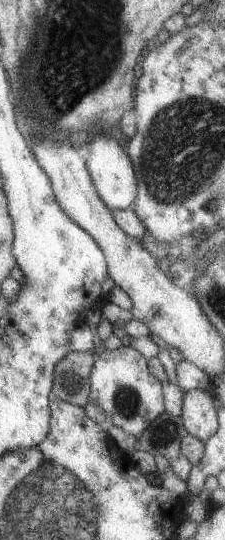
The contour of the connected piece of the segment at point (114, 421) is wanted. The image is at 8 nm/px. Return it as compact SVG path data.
M131 346L105 349L93 365L87 398L110 416L109 424L138 437L159 416L164 407L162 382L149 372L148 360Z

